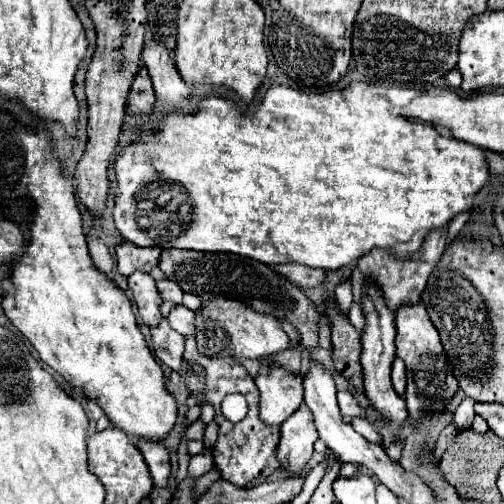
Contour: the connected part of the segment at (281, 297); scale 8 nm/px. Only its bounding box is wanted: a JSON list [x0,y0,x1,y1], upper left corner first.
[158,248,320,348]

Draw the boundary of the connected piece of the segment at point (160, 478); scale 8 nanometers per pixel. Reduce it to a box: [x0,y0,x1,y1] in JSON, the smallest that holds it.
[136,440,170,486]

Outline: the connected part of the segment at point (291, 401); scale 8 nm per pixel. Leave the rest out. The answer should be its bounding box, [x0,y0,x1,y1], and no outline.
[256,360,304,426]

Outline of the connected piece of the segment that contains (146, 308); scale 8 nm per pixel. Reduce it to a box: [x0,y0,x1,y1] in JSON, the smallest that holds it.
[128,272,162,326]

